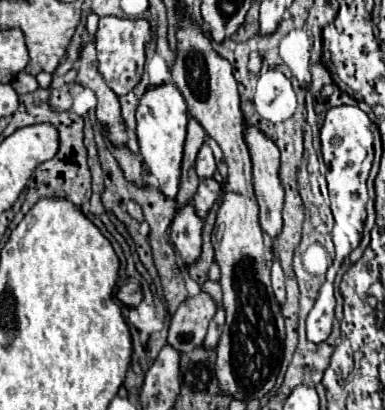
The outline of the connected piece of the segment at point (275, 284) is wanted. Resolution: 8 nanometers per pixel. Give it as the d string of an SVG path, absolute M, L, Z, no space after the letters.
M274 258L274 264L272 264L272 288L274 288L276 300L282 304L286 300L286 292L284 292L284 272L282 272L282 266L280 266L280 262L276 258Z

